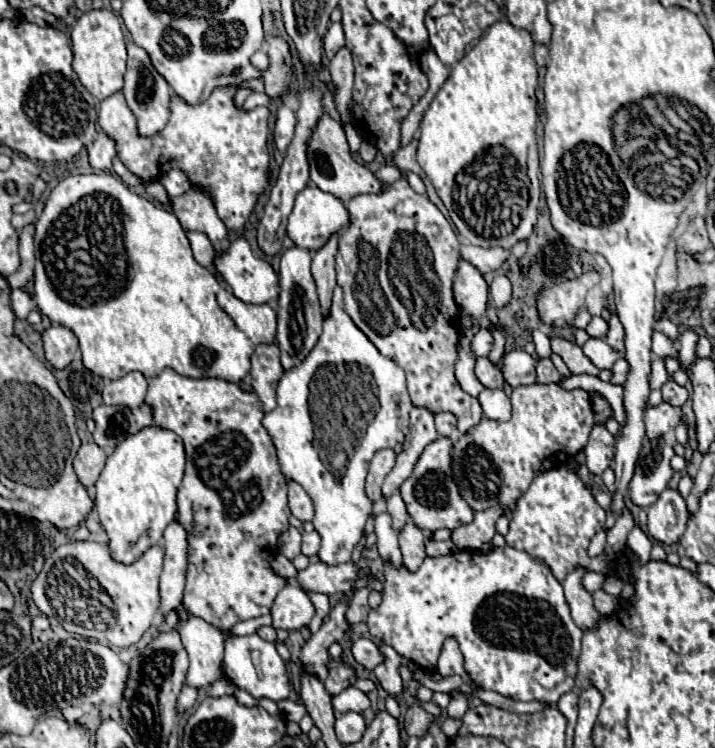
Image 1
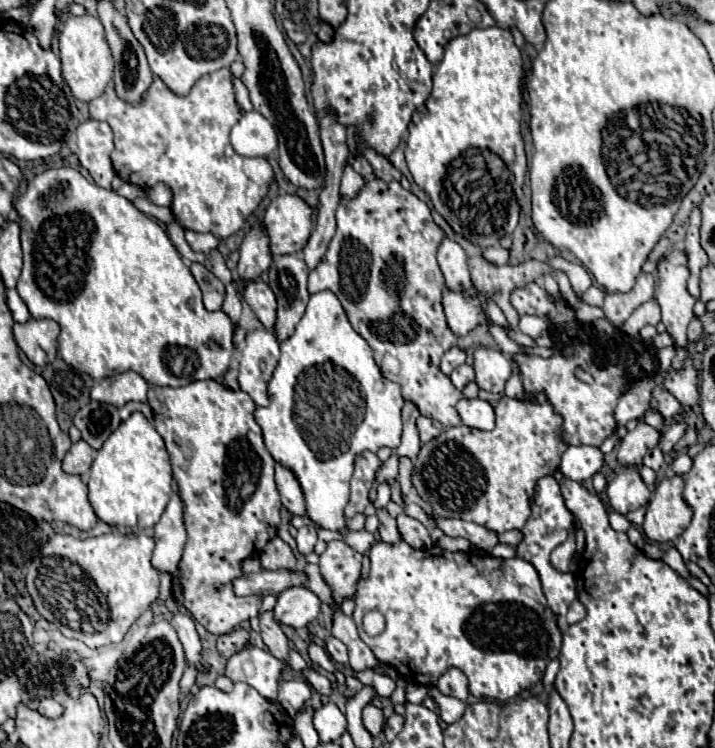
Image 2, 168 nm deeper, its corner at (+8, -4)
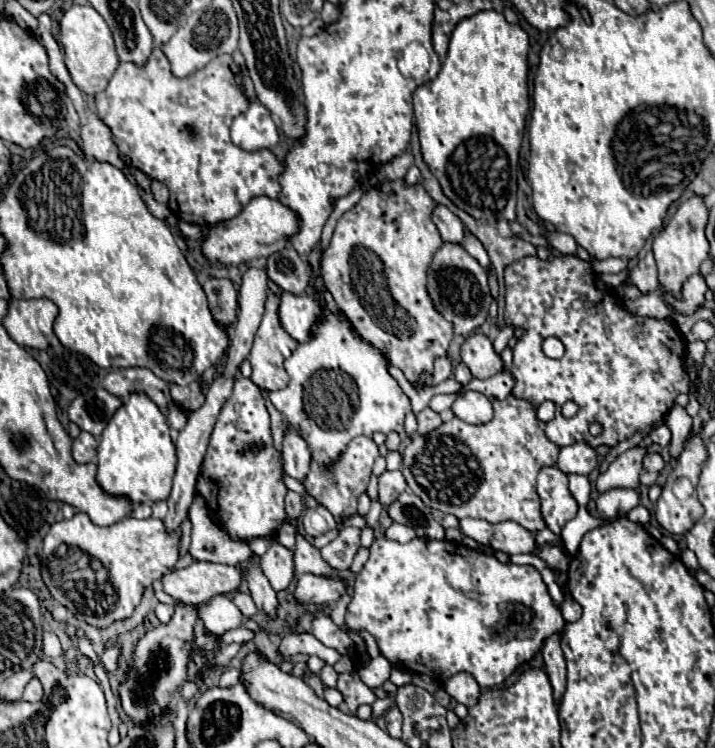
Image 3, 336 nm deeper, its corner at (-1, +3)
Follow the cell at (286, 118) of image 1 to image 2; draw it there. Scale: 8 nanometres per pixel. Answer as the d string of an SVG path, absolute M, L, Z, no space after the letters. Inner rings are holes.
M245 112L231 128L231 146L241 156L267 156L277 148L277 134L259 112Z

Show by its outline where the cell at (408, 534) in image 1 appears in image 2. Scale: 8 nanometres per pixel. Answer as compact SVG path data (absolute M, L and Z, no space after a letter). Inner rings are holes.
M379 508L377 510L377 518L379 518L379 536L381 536L381 540L385 540L389 544L399 542L401 536L397 532L395 518L391 518L391 514L387 512L387 508Z

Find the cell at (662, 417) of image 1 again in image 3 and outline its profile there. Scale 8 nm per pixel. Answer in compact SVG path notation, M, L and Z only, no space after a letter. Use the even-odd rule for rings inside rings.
M648 445L646 447L632 447L618 455L606 473L602 473L596 481L596 489L600 493L612 489L612 487L632 487L636 489L640 485L640 471L642 471L642 461L648 455Z

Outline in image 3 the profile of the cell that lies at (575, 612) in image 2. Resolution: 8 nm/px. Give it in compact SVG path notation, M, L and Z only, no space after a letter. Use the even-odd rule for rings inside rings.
M566 595L564 603L562 603L562 615L564 615L564 619L566 619L568 623L578 621L578 617L582 615L582 607L580 607L570 595Z

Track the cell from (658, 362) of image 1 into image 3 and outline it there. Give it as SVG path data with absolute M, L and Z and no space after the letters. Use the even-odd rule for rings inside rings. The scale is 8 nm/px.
M551 401L543 402L537 409L537 417L544 422L548 422L554 418L556 406Z

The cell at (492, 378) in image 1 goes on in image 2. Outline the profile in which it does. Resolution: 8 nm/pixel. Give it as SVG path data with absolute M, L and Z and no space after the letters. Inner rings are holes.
M461 364L461 366L457 366L457 368L451 372L449 380L453 382L455 388L463 390L463 388L473 380L473 368L471 368L469 364Z

